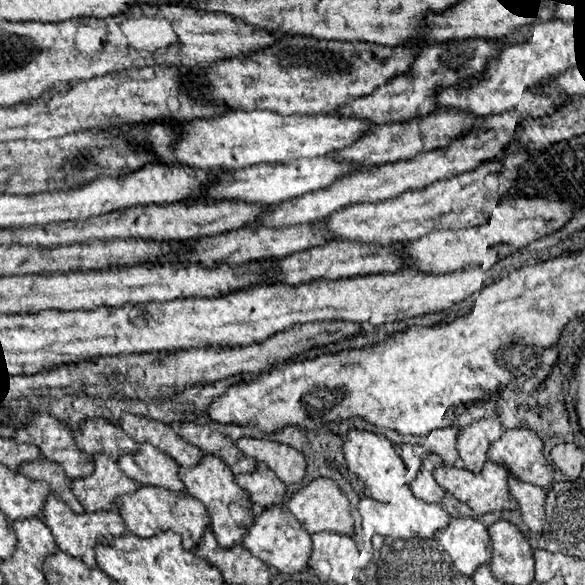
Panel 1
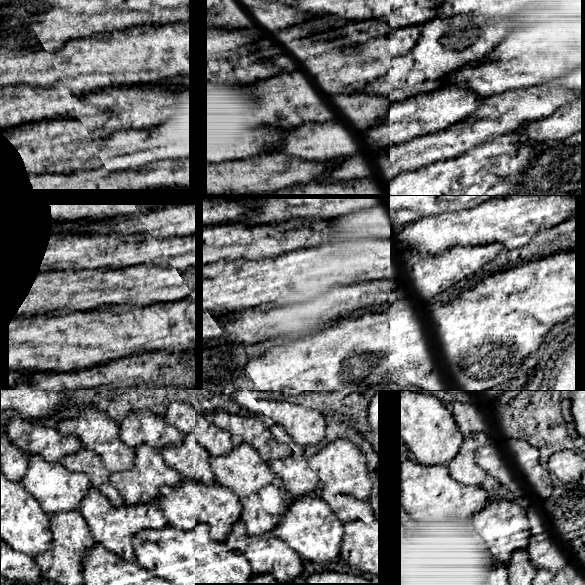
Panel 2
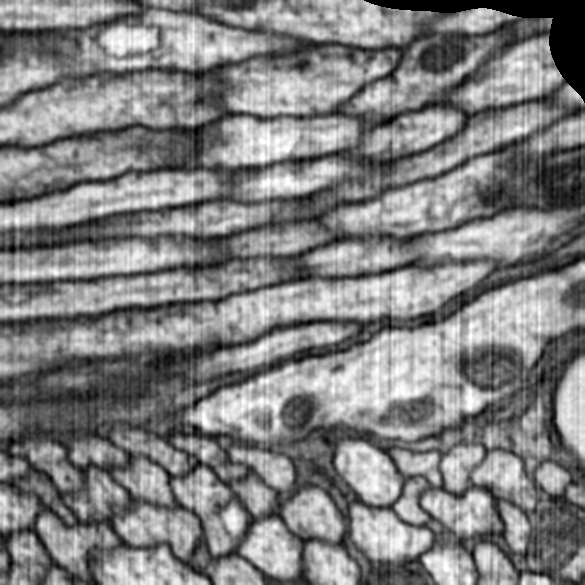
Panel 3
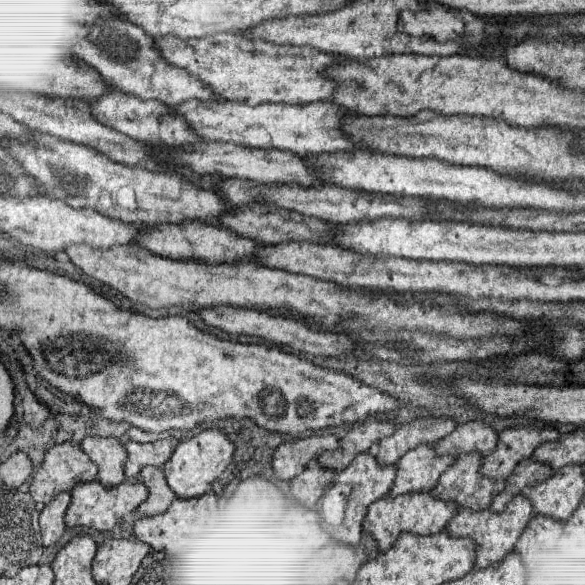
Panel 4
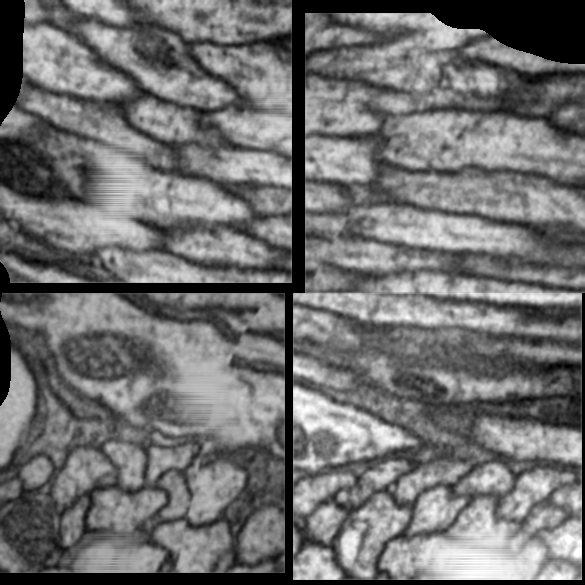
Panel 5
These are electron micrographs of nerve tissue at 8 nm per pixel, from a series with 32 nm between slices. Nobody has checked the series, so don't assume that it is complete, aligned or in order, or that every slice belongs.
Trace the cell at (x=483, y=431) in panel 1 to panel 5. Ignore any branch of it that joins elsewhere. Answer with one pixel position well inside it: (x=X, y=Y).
(x=129, y=460)

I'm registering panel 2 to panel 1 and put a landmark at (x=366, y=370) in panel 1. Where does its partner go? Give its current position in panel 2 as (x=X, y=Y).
(x=395, y=327)

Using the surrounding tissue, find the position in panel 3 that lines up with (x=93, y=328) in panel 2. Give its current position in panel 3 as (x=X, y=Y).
(x=23, y=341)

